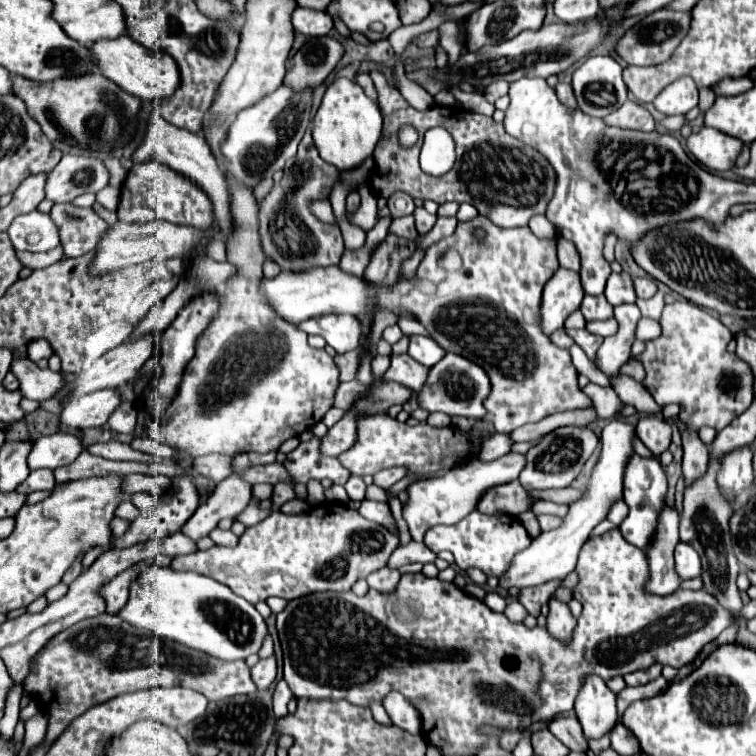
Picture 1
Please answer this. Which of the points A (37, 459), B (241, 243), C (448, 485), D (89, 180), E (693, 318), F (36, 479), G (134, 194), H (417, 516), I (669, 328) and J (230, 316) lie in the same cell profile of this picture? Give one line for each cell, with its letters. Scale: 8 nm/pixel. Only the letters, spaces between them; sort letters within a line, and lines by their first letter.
A
B J
C H
D
E I
F
G

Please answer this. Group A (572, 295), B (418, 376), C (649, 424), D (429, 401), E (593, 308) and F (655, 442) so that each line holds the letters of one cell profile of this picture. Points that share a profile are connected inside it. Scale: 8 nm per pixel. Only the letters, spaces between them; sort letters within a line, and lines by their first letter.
A
B
C F
D
E

